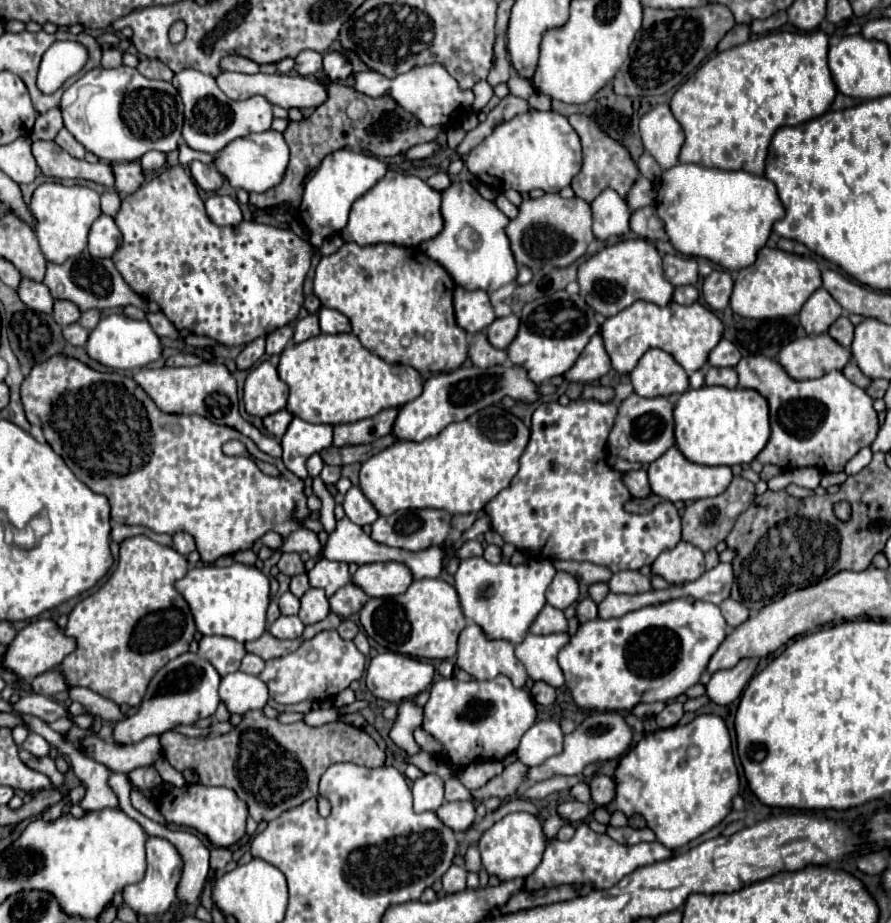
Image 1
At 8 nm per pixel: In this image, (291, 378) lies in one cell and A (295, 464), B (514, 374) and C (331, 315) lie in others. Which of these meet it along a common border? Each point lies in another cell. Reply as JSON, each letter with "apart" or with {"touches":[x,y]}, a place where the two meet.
{"A":{"touches":[313,422]},"B":{"touches":[416,396]},"C":{"touches":[335,333]}}

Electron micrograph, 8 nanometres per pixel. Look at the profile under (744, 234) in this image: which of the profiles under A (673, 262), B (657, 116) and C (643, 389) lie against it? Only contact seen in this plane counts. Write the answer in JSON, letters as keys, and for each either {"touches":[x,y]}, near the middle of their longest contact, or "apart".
{"A":{"touches":[685,255]},"B":{"touches":[671,167]},"C":"apart"}

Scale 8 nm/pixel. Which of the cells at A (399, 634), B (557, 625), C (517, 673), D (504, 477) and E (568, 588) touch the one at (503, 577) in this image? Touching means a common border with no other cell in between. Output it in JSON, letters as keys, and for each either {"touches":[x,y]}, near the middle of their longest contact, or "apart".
{"A":{"touches":[458,600]},"B":{"touches":[535,618]},"C":{"touches":[488,637]},"D":"apart","E":{"touches":[548,586]}}

